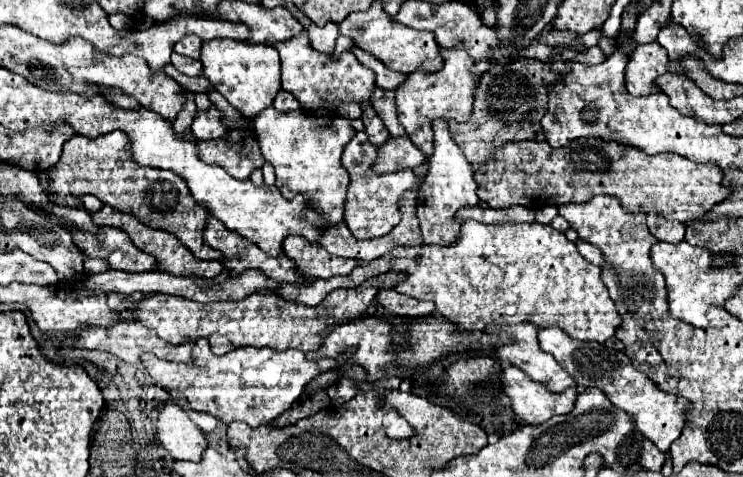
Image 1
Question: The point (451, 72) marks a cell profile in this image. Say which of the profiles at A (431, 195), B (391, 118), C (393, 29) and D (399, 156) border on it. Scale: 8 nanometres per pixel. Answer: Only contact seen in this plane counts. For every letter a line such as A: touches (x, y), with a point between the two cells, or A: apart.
A: touches (433, 135)
B: touches (397, 115)
C: touches (430, 73)
D: touches (415, 145)

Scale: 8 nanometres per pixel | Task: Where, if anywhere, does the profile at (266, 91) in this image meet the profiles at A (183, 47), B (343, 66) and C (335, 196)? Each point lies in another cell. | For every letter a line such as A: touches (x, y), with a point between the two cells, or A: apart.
A: touches (200, 51)
B: touches (279, 65)
C: touches (261, 111)

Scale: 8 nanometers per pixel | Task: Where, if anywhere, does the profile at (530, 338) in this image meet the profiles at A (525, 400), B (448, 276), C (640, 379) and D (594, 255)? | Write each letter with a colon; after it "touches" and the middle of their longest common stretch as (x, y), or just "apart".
A: touches (540, 382)
B: touches (511, 324)
C: touches (556, 360)
D: apart

